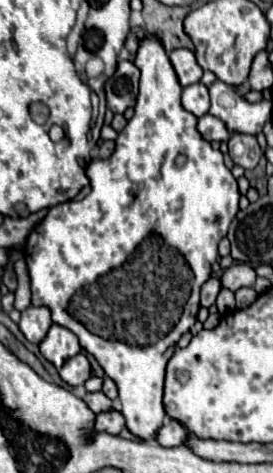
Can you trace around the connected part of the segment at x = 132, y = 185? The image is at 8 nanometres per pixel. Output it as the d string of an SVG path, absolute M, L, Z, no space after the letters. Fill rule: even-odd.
M143 39L137 49L137 59L135 59L137 69L141 71L141 83L139 83L139 95L137 95L137 105L135 105L135 115L129 119L125 129L117 137L117 147L113 155L105 161L93 159L87 165L87 177L91 191L79 199L79 201L67 201L61 205L55 205L49 209L47 217L31 231L25 243L25 261L29 267L29 277L31 277L31 293L33 293L33 305L45 305L51 311L53 323L67 327L79 337L81 347L91 353L99 365L103 367L105 375L111 377L117 383L119 389L119 401L121 401L121 413L125 415L127 427L131 433L135 433L139 439L155 439L157 429L163 425L165 419L165 409L163 409L163 379L165 379L165 367L171 357L171 349L175 347L177 339L181 339L183 333L187 333L195 321L197 321L197 311L199 311L199 287L209 279L211 275L211 265L217 261L217 243L227 235L227 229L231 221L235 219L239 211L239 187L237 179L233 173L225 167L223 153L215 151L197 131L197 117L191 115L181 107L181 85L175 75L175 69L171 67L171 61L163 47L155 43L155 39ZM185 155L187 161L185 165L177 165L177 157Z

